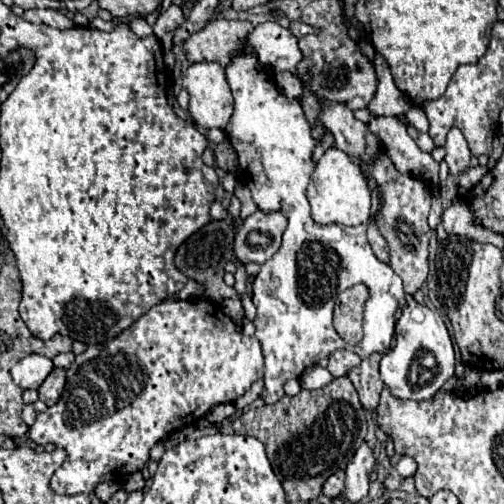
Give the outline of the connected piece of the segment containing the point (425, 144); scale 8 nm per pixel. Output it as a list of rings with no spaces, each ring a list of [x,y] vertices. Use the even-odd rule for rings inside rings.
[[[408,126],[408,134],[414,138],[414,142],[418,144],[418,148],[422,152],[432,152],[434,150],[434,142],[426,132],[418,132],[414,126]]]

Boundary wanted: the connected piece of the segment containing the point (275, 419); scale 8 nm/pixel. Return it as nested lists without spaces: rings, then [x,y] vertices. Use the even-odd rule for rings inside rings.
[[[342,376],[342,378],[334,378],[330,384],[326,384],[320,390],[302,392],[300,396],[294,396],[294,398],[284,396],[282,400],[278,400],[272,406],[252,408],[252,410],[248,410],[246,414],[242,414],[240,418],[236,418],[232,422],[232,426],[234,426],[234,430],[238,434],[254,436],[264,444],[268,460],[272,464],[272,470],[278,476],[278,480],[282,482],[288,502],[316,500],[322,494],[324,480],[330,474],[334,474],[336,470],[344,470],[346,464],[350,462],[350,458],[356,454],[358,446],[364,442],[364,436],[366,436],[366,412],[358,402],[358,394],[354,394],[354,392],[356,390],[354,390],[352,382],[346,376]]]

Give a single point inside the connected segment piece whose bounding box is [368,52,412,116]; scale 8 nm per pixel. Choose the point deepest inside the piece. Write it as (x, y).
(389, 101)

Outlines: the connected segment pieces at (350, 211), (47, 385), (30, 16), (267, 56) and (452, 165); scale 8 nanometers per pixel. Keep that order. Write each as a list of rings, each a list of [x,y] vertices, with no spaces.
[[[328,148],[318,160],[306,196],[312,206],[312,218],[316,224],[358,226],[370,220],[370,188],[360,168],[350,160],[346,152],[338,148]]]
[[[54,368],[48,378],[44,380],[44,384],[38,388],[38,394],[40,394],[40,400],[46,402],[48,406],[56,404],[62,390],[64,390],[64,384],[66,384],[66,370],[64,368]]]
[[[26,10],[22,18],[26,18],[28,22],[34,22],[34,24],[44,22],[44,24],[48,24],[48,26],[52,26],[52,28],[58,28],[58,30],[68,30],[68,28],[74,26],[74,22],[68,20],[68,18],[66,18],[62,12],[58,12],[58,10]]]
[[[276,22],[256,26],[250,34],[250,44],[256,50],[260,64],[274,72],[294,72],[296,64],[302,60],[294,34]]]
[[[452,128],[446,138],[446,158],[444,162],[450,168],[450,174],[464,174],[470,168],[470,150],[466,144],[466,138],[458,128]]]

